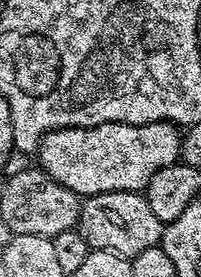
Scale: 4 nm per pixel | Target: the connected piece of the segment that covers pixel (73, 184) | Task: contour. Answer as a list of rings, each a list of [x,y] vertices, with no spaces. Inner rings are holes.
[[[107,122],[101,126],[71,126],[69,130],[49,130],[40,141],[38,166],[55,182],[81,196],[127,190],[140,192],[150,184],[154,172],[162,172],[162,168],[174,166],[180,162],[181,139],[181,131],[174,122],[155,122],[141,126]]]

